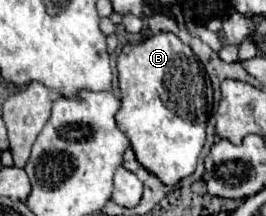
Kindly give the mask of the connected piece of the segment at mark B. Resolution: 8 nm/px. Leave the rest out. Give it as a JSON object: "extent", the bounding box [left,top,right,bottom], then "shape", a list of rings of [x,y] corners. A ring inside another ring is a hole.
{"extent":[117,31,213,185],"shape":[[[169,31],[127,43],[117,59],[121,107],[117,125],[129,137],[137,161],[165,185],[177,185],[195,171],[205,143],[205,125],[213,89],[205,67],[189,45]]]}

